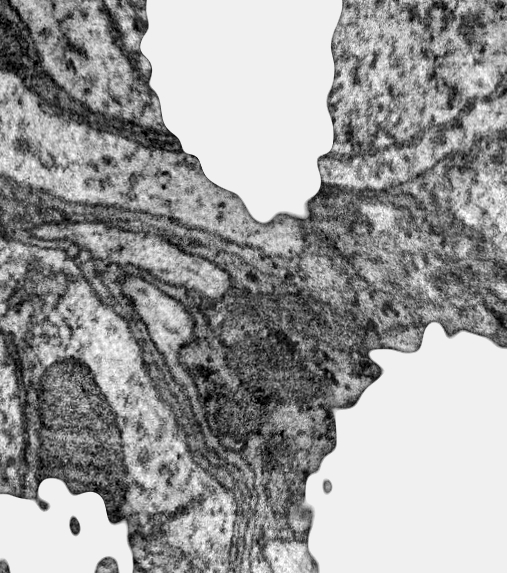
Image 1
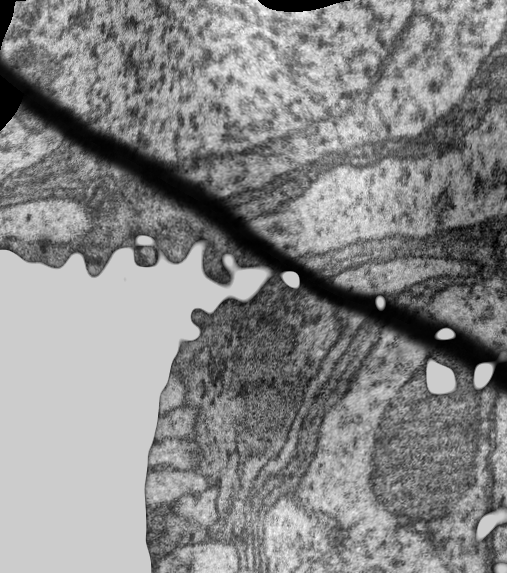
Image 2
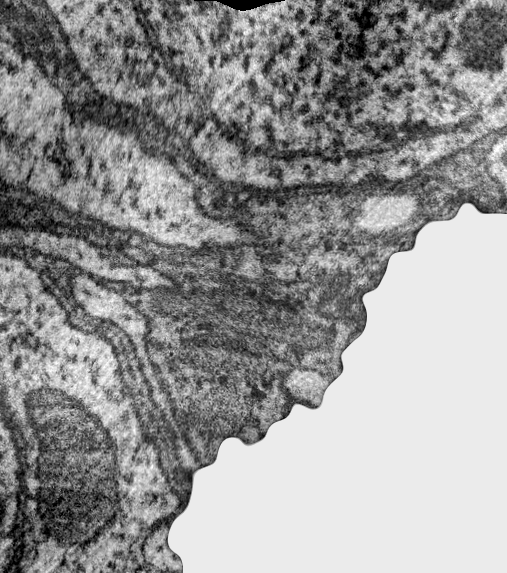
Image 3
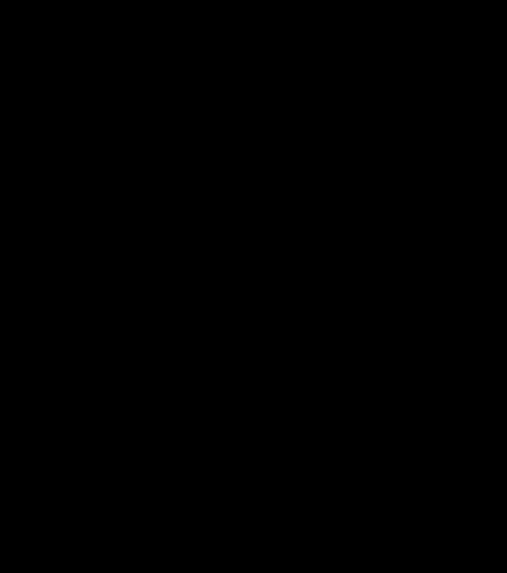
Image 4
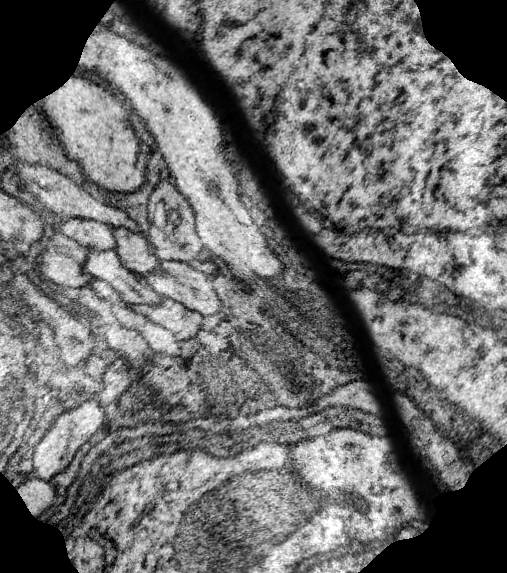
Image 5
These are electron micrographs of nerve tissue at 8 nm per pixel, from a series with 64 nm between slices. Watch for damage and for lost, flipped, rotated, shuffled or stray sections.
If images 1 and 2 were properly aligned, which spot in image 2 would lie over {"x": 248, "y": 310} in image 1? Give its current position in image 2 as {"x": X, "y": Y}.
{"x": 277, "y": 294}

